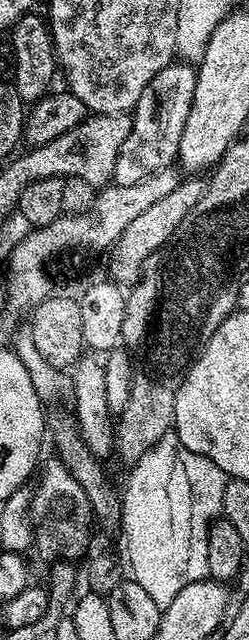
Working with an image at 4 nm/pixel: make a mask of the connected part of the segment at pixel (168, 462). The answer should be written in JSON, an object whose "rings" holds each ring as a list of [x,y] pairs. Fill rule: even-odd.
{"rings":[[[174,435],[160,437],[130,469],[127,490],[121,493],[121,534],[127,540],[130,576],[145,587],[153,603],[166,607],[177,591],[207,577],[207,531],[209,523],[222,514],[229,478],[217,463],[189,451]]]}

